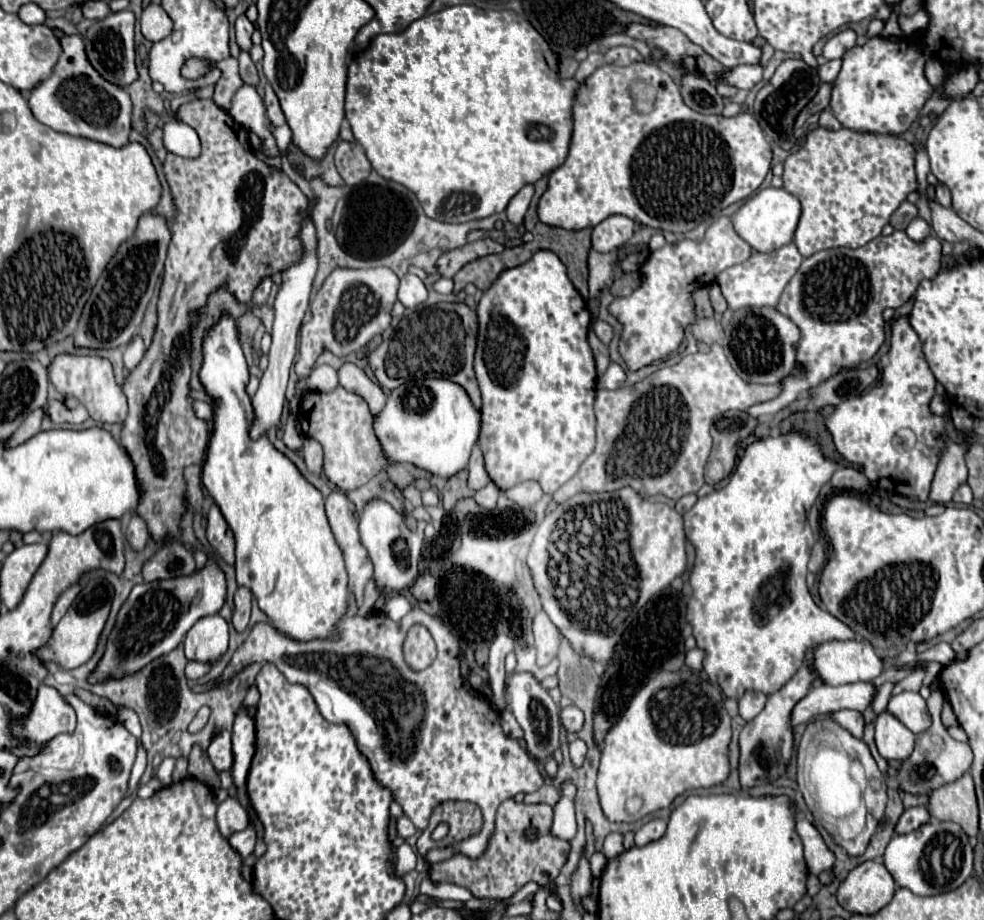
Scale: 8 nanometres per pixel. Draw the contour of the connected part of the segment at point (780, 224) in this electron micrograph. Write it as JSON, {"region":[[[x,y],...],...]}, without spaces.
{"region":[[[767,187],[751,195],[735,213],[733,213],[733,227],[737,235],[751,245],[751,249],[769,253],[793,241],[793,233],[797,229],[797,221],[801,217],[801,203],[795,195],[785,189]]]}

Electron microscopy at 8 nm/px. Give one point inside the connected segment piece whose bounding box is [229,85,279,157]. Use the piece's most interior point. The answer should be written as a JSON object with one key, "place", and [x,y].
{"place":[248,109]}

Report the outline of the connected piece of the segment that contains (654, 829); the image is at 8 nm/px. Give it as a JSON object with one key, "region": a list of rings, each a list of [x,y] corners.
{"region":[[[651,819],[649,823],[645,823],[637,833],[635,833],[635,845],[641,847],[641,845],[647,845],[651,841],[657,841],[663,837],[667,829],[667,821],[663,819]]]}

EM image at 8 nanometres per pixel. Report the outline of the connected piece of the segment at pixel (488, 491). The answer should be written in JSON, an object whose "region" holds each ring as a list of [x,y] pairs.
{"region":[[[489,483],[487,487],[483,487],[475,493],[475,501],[485,509],[493,509],[497,503],[497,497],[499,497],[499,489],[493,483]]]}

